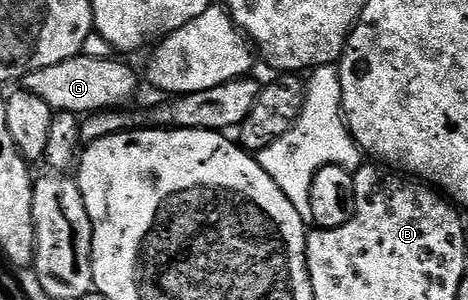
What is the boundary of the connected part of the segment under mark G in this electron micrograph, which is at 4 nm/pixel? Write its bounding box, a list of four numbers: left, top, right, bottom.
[23,55,139,115]

